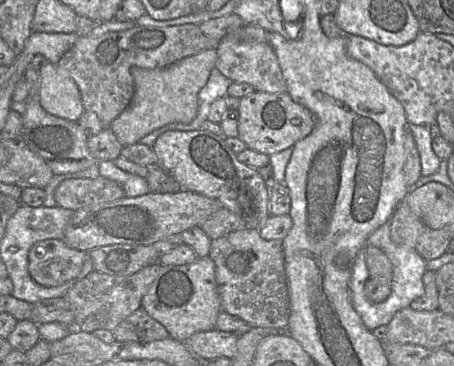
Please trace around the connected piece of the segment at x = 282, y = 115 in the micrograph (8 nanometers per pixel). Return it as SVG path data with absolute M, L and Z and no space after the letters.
M255 91L240 99L237 111L239 139L247 148L268 156L292 148L297 141L309 135L315 126L314 115L306 107L293 101L287 92Z

